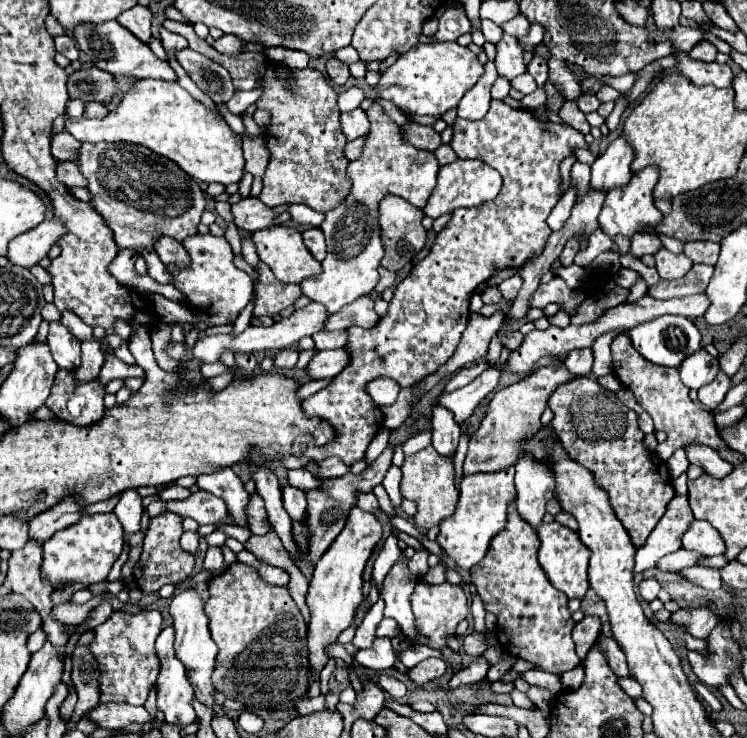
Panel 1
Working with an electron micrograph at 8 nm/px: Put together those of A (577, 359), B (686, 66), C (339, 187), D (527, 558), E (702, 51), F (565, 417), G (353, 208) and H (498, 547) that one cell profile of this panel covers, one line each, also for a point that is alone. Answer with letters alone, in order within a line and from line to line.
A
B
C
D H
E
F
G

